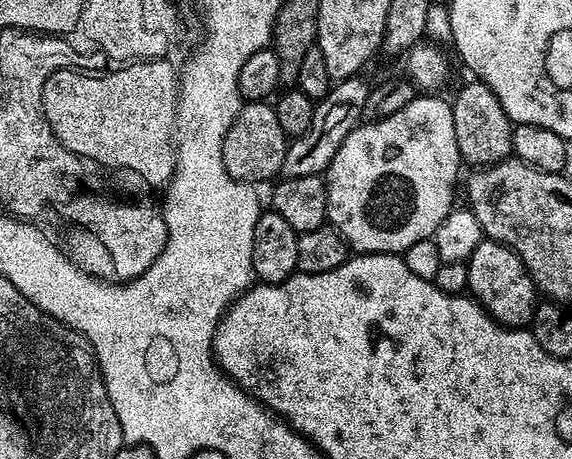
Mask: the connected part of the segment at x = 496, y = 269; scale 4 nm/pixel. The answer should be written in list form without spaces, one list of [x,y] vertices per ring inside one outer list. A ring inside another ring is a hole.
[[[484,238],[483,242],[473,249],[471,258],[466,262],[469,269],[469,285],[467,291],[476,303],[481,304],[491,318],[496,319],[504,327],[523,329],[528,326],[537,306],[537,288],[529,277],[521,257],[510,247],[494,243]]]

